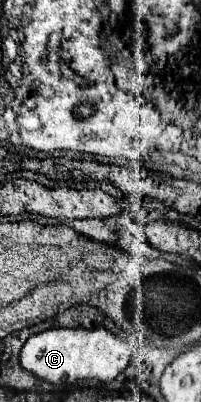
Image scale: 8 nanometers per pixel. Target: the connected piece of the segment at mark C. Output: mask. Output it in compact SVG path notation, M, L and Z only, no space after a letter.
M52 328L52 330L46 330L46 332L40 332L40 334L34 334L28 338L28 342L24 344L22 352L20 352L20 366L34 374L38 380L44 380L44 382L50 382L50 384L58 384L58 382L68 382L74 384L78 380L98 380L102 384L108 384L112 382L118 374L124 372L124 368L128 366L130 362L130 346L120 340L118 336L110 334L108 330L104 328L96 328L96 330L84 330L84 328Z

